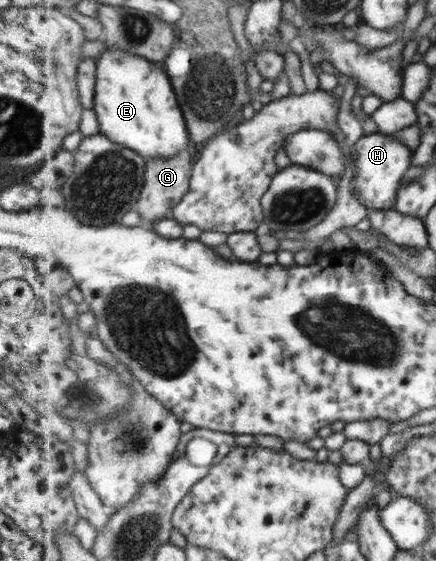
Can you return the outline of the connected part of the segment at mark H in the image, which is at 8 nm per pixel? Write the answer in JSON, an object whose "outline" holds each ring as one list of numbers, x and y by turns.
{"outline":[[380,131,362,135,352,149,357,154,355,177,351,180,353,194,369,209,395,207,401,184,404,181,412,181,411,176,418,168,413,164,415,152,390,134,382,134]]}

